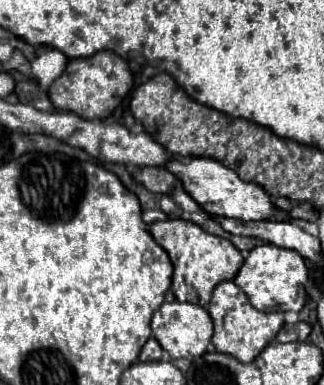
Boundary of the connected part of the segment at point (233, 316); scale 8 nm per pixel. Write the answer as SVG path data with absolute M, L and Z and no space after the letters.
M221 282L213 290L213 298L209 302L209 314L215 324L213 344L219 352L235 356L239 362L253 362L263 348L275 340L277 332L281 330L285 316L283 312L261 312L251 306L247 294L235 282Z

